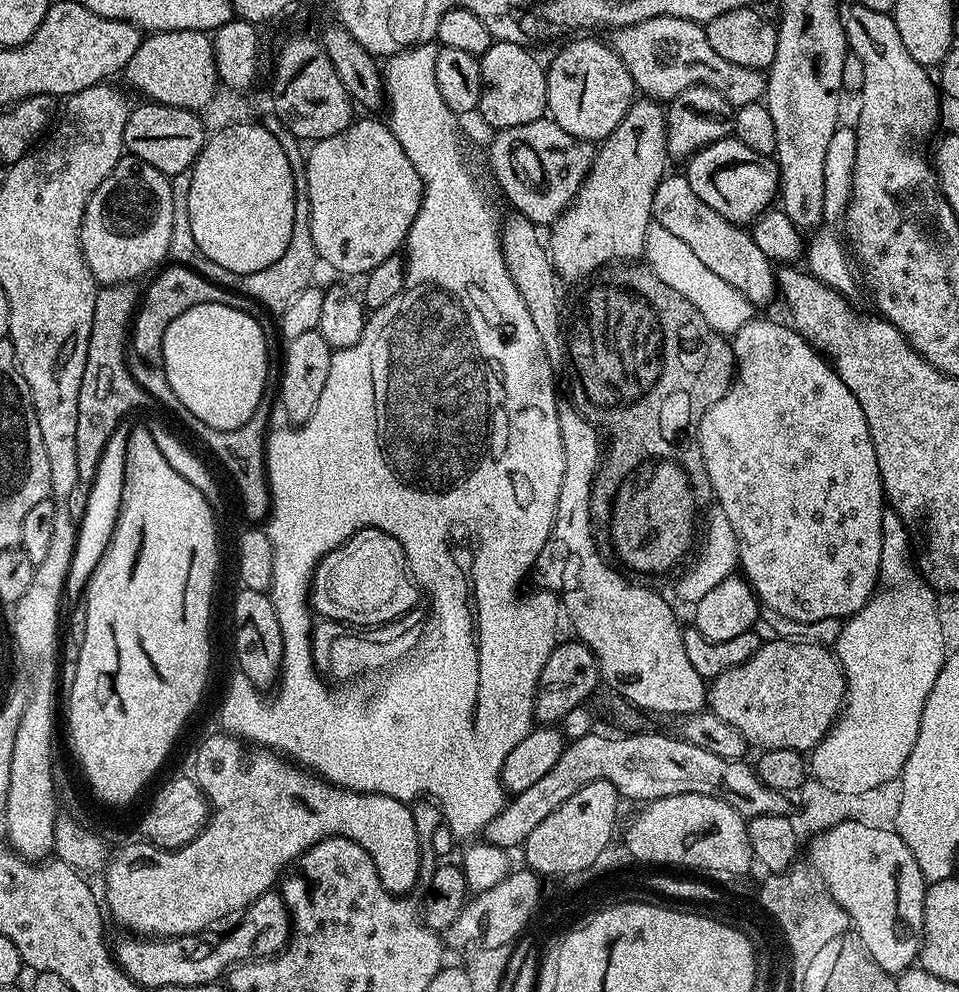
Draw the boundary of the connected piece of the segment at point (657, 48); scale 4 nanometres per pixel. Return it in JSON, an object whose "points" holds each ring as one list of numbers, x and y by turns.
{"points":[[646,18,634,26,611,29,610,46,622,58,630,78,647,99,667,102,690,86,710,86,727,98,733,109,759,104,766,96,766,76,761,69,734,66,710,46,708,29,686,18]]}

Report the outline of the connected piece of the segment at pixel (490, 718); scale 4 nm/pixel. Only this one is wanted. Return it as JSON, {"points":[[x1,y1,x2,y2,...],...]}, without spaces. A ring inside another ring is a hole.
{"points":[[435,43,417,44,414,48,400,50,397,51,396,55,387,57,386,63,382,68,384,95,386,97,386,113,388,112,386,123,388,127,392,129,394,138,398,138,402,150,406,150,406,158,410,158,414,170,418,170,418,178,424,187,424,197,420,203,418,214,410,226,406,241,404,288,397,296,390,298,390,302,386,302,386,306,375,309,375,311,367,317,364,332,360,335,358,342,354,346,338,348,333,351,332,357,330,358,330,375,326,378,326,390,322,390,322,398,318,398,318,406,314,410,312,417,310,417,305,424,299,426,283,426,284,428,278,429,277,432,275,429,266,440,268,486,272,489,272,506,270,515,266,520,266,531,270,538,270,546,274,550,274,578,272,579,270,595,272,597,272,605,274,606,274,614,278,614,278,626,282,626,282,654,284,655,282,658,282,666,280,667,280,679,278,681,278,689,280,688,280,692,273,691,271,694,268,694,273,694,273,696,265,695,261,689,254,687,244,675,236,674,236,677,229,682,228,693,225,694,224,701,220,704,221,725,219,724,219,727,223,729,225,733,231,734,245,742,251,742,253,745,261,748,270,748,273,752,283,754,287,759,295,762,297,765,303,766,307,771,321,776,321,778,328,781,329,784,337,784,340,788,349,788,355,792,381,792,390,798,398,798,405,802,415,802,421,798,427,798,440,807,443,823,447,824,448,828,457,838,464,841,470,839,471,836,479,837,481,833,483,833,485,826,490,822,490,818,494,818,504,809,506,793,504,791,504,783,500,781,502,762,506,762,506,754,510,754,510,750,514,750,514,746,518,746,518,742,522,742,522,738,526,738,526,734,531,732,534,727,536,687,540,681,542,666,546,666,546,658,550,658,550,654,555,650,558,643,558,637,556,637,556,615,558,617,561,615,562,608,558,603,557,597,536,590,532,592,533,596,520,596,516,600,516,591,519,590,520,583,522,583,523,580,525,582,526,573,531,569,533,564,533,557,536,557,536,555,540,553,540,549,546,542,546,538,552,529,554,510,558,506,558,493,560,487,562,487,562,470,566,466,566,458,562,454,562,434,558,431,558,410,556,409,558,397,556,397,556,384,552,381,554,368,553,365,549,364,546,358,546,350,542,346,542,338,538,338,538,330,534,327,534,321,530,319,530,313,526,311,526,302,522,302,522,294,518,294,518,286,514,286,514,278,510,278,510,270,506,270,506,262,504,261,504,255,500,249,501,225,498,223,498,220,496,224,496,212,492,209,492,204,488,201,487,194,480,189,480,184,476,181,476,176,472,173,471,166,468,165,468,156,464,153,464,136,460,133,459,122,456,121,459,120,457,113,452,112,450,106,446,106,446,102,442,102,442,94,438,94,438,78,434,78,434,62,436,61,437,51,438,48],[309,603,313,604,315,608,320,608,320,612,328,612,328,616,336,616,334,626,328,626,328,628,324,628,324,626,312,628,312,615,308,609],[438,622,445,626,446,634,427,666,420,669,410,678,398,683,394,690,390,690,388,684,394,683,396,676,406,675,411,668,419,666,420,660,427,658,428,652,435,650,436,623],[316,668,320,672,330,672,328,678,334,684,331,688,327,688,327,686,320,681,320,676,316,673]]}

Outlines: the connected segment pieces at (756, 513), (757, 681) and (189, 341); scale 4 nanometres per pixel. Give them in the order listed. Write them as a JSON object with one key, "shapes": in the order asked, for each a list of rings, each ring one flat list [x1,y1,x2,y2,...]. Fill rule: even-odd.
{"shapes":[[[753,318,739,330,732,333,730,343,732,356,736,359,734,379,728,392,700,419,697,438,705,459,706,474,712,484,715,503,720,503,724,511,723,519,734,530,740,558,739,567,752,586,756,599,765,609,777,612,796,624,816,624,819,620,843,621,853,616,877,591,880,578,880,559,882,558,882,514,886,507,884,487,878,470,878,454,874,454,874,442,870,438,870,426,858,398,842,382,842,378,823,355,817,353,808,341,803,340,797,329,787,323,779,324,776,320,759,320]],[[772,640,761,643,749,660,718,674,706,688,706,704,722,722,730,722,738,734,757,749,789,748,801,754,811,753,817,742,832,729,844,706,848,684,831,647,811,644,808,640]],[[210,302,178,314,178,318,174,318,170,326,166,326,166,334,162,338,162,358,170,390,174,390,174,394,178,394,178,402,182,402,182,406,186,406,186,410,190,410,194,418,206,422,206,426,223,432,237,430,249,421,258,408,264,390,270,384,270,353,268,340,264,336,267,336,266,329,254,318,250,318,250,314,234,306]]]}

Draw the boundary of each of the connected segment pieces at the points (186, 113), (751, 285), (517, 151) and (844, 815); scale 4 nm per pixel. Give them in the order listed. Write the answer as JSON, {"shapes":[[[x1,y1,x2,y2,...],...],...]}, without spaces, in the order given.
{"shapes":[[[140,102,128,113,125,149,142,162,154,166,162,175,180,178,196,163,198,154,204,149,206,139,205,121,191,108,175,108,169,104]],[[665,175,664,179,654,190,654,202,652,203,652,219,655,223,666,226,674,238,682,238,686,246,690,246,691,252,702,262,702,266,714,270,722,282,730,282,734,290,738,290,749,300,753,306,768,304,772,299,777,299,776,274,773,261,758,250,751,231,739,224,732,224,722,214,710,210,694,190,690,190,690,182,687,175]],[[551,118,526,122,526,126,501,128,493,136,496,137,488,148,488,160,505,198,533,224,551,226,578,194,592,168,596,148,562,130]],[[897,778,884,782,880,786,866,790,865,793,845,794,833,789,827,789,816,780,808,779,798,790,800,808,789,813,790,826,798,838,808,838,819,831,832,828,842,821,856,821,862,826,873,827,880,830,894,830,897,822,899,807,902,802,902,786]]]}

